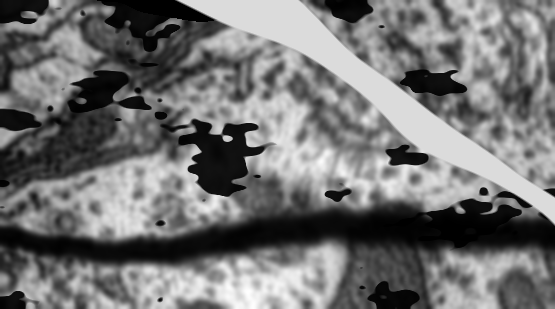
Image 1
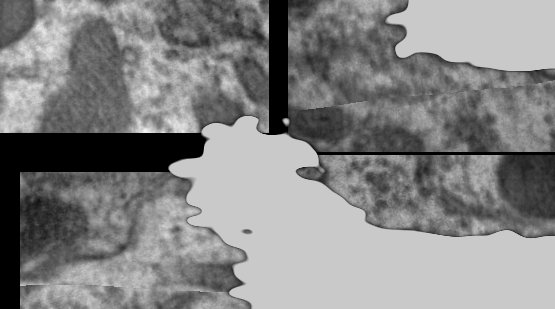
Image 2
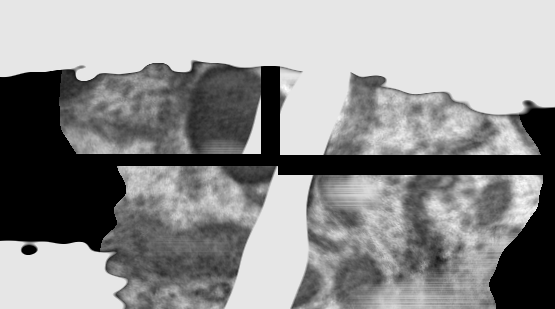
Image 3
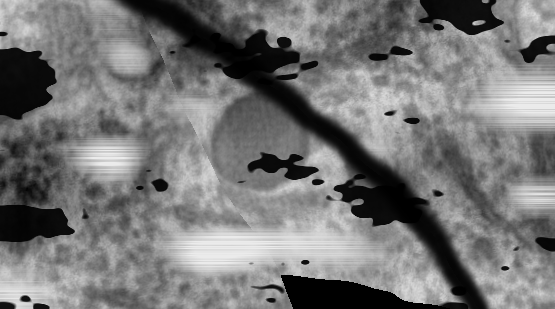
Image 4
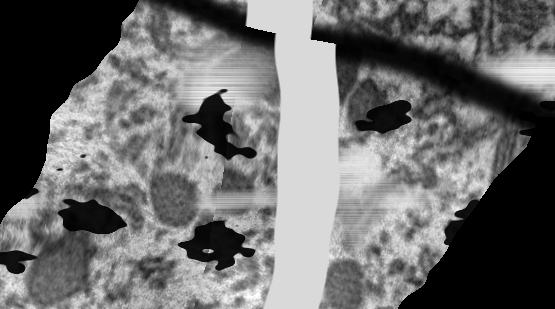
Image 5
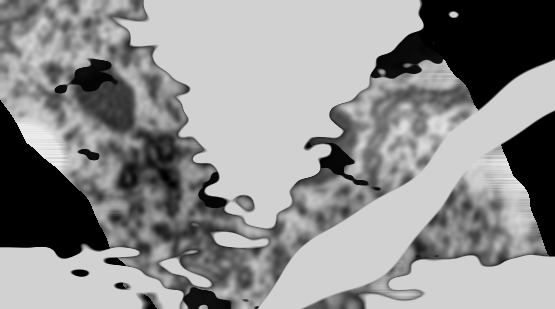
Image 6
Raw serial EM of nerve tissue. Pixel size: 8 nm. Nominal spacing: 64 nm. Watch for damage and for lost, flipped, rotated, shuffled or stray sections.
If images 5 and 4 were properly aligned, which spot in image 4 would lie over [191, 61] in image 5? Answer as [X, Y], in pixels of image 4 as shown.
[267, 214]

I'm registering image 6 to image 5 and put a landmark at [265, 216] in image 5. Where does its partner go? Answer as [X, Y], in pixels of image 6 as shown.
[173, 104]

